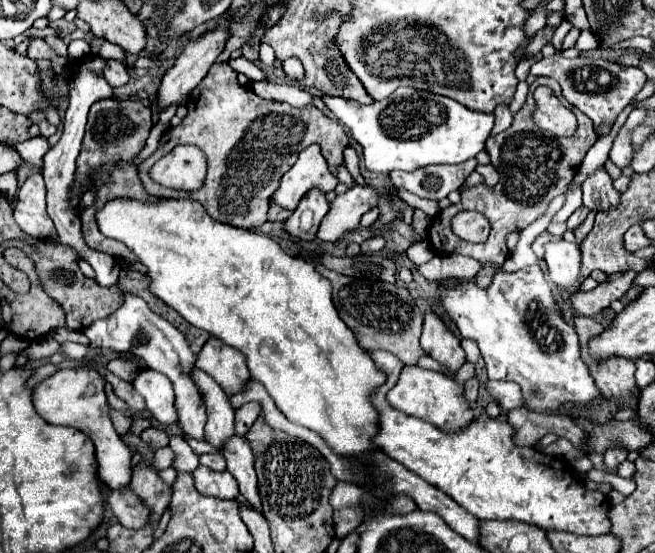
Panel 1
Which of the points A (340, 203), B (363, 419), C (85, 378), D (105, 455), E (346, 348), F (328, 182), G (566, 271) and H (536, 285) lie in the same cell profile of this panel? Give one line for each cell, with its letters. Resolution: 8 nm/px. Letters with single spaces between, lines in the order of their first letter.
A
B E
C D
F
G
H

